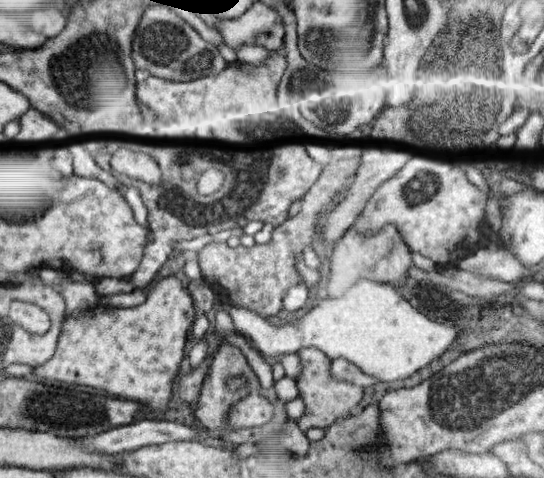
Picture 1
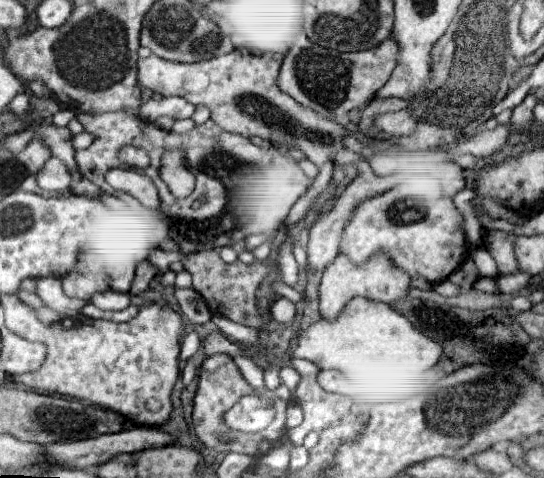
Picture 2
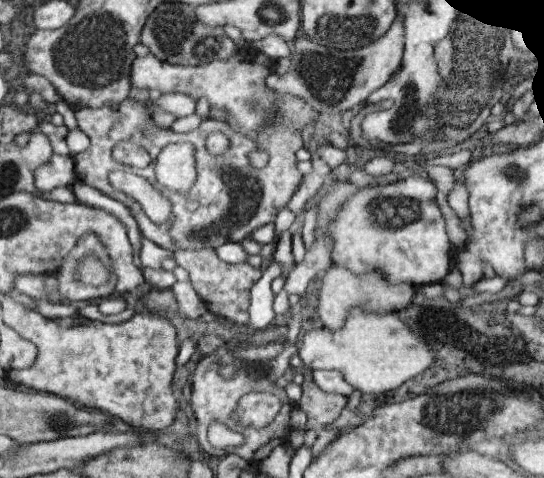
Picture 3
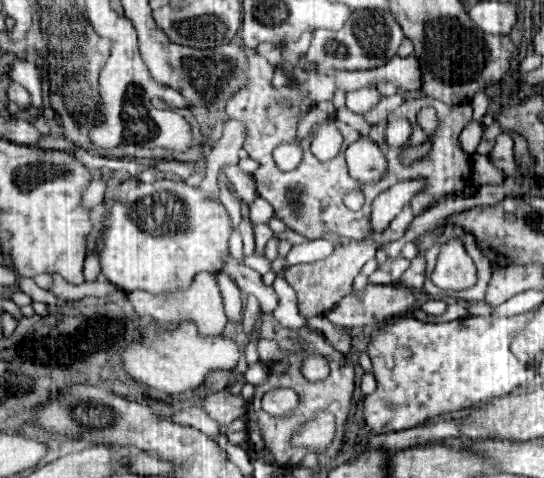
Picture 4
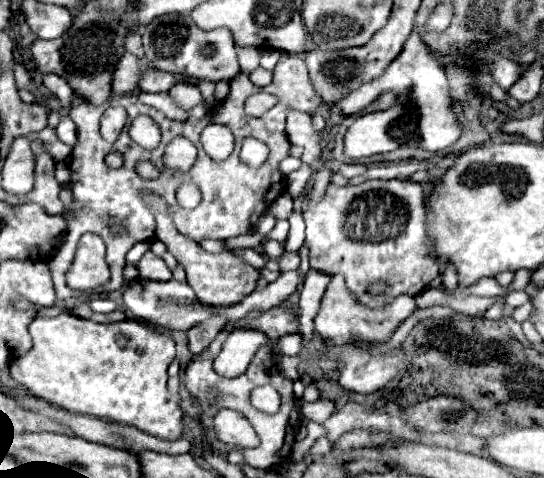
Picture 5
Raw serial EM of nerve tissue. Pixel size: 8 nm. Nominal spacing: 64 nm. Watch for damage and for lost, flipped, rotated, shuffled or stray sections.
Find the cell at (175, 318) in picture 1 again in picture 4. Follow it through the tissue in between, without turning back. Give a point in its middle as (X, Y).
(421, 370)

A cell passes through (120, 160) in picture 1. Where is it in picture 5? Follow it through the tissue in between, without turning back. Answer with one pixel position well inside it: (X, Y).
(221, 280)

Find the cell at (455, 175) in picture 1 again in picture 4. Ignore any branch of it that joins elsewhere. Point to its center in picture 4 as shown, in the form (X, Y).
(155, 239)

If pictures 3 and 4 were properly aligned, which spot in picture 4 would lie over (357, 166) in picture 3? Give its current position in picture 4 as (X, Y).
(186, 166)

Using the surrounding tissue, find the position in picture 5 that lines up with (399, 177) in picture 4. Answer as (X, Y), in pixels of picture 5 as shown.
(144, 177)

